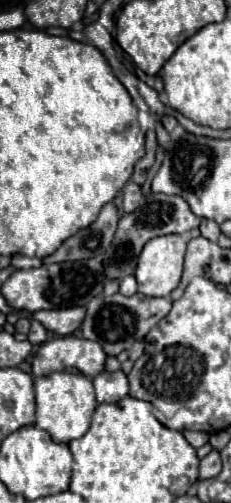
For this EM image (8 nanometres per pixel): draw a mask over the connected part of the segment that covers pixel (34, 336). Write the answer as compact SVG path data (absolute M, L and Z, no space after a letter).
M31 320L31 330L29 330L29 342L31 344L43 344L47 340L47 330L43 328L41 322Z

